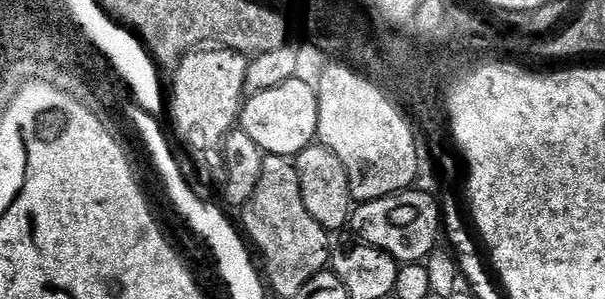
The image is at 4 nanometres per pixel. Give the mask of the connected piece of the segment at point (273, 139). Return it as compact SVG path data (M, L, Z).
M296 77L277 85L275 88L267 89L265 92L252 94L244 102L241 112L241 129L257 141L257 145L269 155L286 155L294 157L300 155L306 148L316 142L319 133L319 93L314 86L303 80L303 77Z

